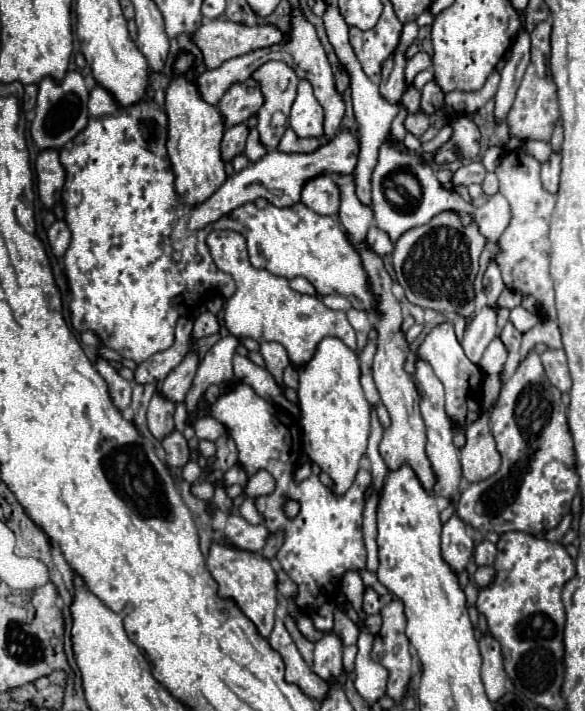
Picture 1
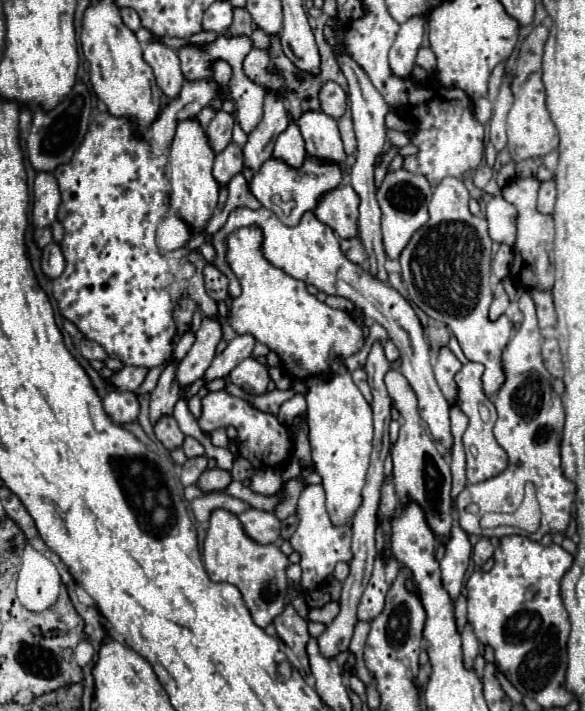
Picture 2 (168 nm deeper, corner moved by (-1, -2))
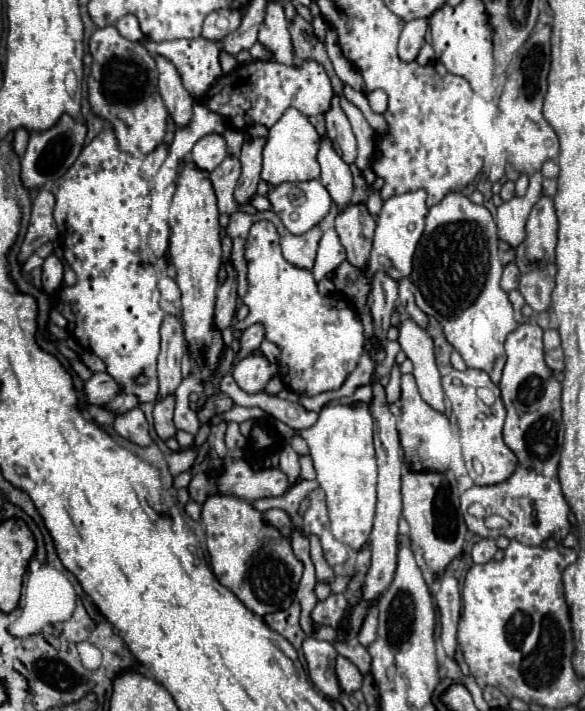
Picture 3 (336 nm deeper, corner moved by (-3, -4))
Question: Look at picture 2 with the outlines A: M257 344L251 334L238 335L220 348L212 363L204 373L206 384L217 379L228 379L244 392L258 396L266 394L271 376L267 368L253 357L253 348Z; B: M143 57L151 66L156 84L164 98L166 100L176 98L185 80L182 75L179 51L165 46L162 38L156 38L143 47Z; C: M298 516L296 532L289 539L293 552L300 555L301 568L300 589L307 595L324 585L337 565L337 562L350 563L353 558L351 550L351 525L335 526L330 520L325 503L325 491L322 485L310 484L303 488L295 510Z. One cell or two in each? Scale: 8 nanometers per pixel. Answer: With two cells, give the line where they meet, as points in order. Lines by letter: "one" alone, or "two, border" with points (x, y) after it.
A: two, border (252, 357), (246, 357), (227, 378)
B: one
C: one

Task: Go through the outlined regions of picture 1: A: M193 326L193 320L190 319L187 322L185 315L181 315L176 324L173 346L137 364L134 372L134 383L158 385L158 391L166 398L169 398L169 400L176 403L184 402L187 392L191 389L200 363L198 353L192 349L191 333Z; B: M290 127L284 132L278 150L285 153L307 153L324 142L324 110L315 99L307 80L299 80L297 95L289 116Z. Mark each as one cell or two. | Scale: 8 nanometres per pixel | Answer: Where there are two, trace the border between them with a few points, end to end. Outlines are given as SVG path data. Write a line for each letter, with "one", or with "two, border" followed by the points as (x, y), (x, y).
A: two, border (191, 348), (166, 375), (159, 386)
B: two, border (290, 126), (297, 135), (301, 137), (317, 137), (322, 142)

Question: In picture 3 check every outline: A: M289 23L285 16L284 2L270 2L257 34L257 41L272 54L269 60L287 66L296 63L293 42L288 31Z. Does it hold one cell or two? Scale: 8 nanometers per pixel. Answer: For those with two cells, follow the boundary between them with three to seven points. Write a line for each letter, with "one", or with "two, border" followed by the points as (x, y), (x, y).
A: one

